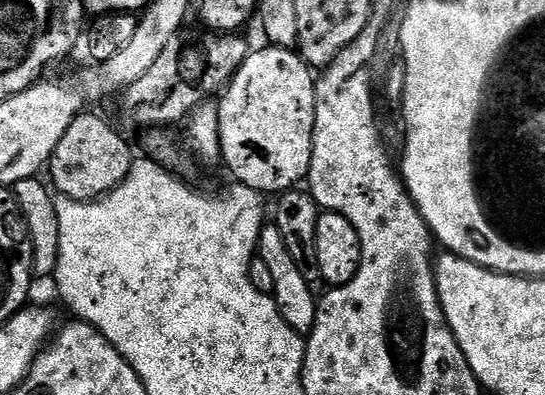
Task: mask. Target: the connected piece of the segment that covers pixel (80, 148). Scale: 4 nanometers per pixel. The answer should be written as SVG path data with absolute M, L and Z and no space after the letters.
M86 110L74 119L72 126L68 126L64 138L60 138L60 146L56 146L50 159L48 173L51 182L58 187L57 191L70 200L98 200L121 186L135 159L135 153L130 153L129 142L113 126Z

